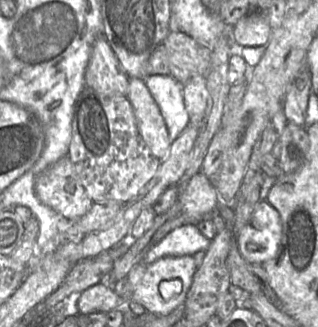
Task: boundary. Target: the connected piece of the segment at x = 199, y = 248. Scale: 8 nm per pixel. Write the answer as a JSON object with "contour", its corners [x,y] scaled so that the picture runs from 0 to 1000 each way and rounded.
{"contour":[[[579,685],[525,713],[491,749],[475,755],[453,786],[459,810],[513,783],[610,780],[648,771],[660,749],[610,685]]]}

